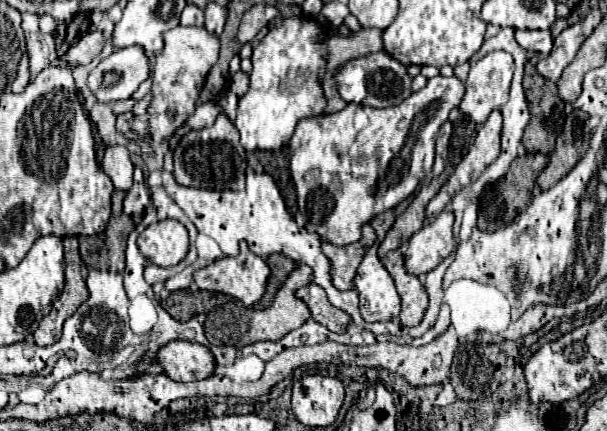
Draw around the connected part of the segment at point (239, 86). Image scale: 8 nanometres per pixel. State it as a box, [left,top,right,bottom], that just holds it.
[230,71,250,97]

